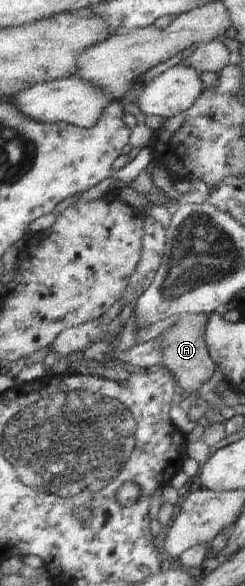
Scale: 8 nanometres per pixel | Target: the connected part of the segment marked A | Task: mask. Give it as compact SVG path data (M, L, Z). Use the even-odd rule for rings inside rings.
M194 313L179 316L169 329L160 334L161 360L159 366L170 370L170 375L186 392L194 395L216 372L216 362L209 353L206 335L209 323L208 313Z

